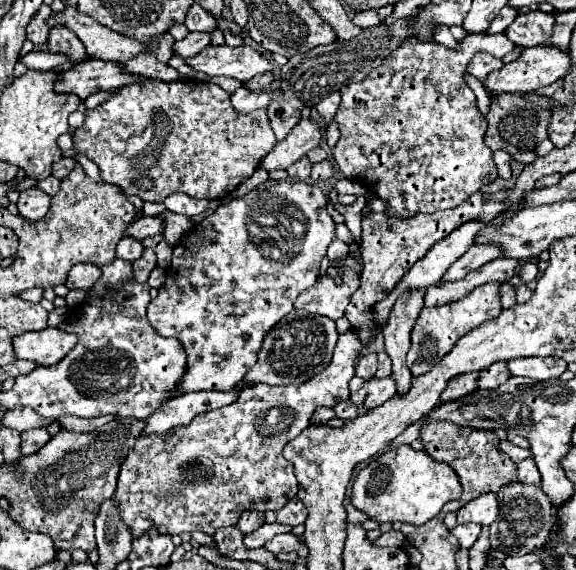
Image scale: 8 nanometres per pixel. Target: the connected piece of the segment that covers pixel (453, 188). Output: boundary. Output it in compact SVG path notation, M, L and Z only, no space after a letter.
M476 33L458 41L456 49L448 49L434 39L416 39L416 35L404 39L378 69L366 75L358 83L350 83L342 89L342 101L336 111L340 123L340 141L334 145L332 155L340 171L386 201L386 213L398 219L408 219L416 213L432 213L440 209L452 209L464 203L472 193L482 187L482 179L490 175L494 181L498 171L492 161L492 151L484 143L486 117L476 109L476 97L464 81L468 63L476 53L492 53L504 57L516 45L502 33L488 35Z

